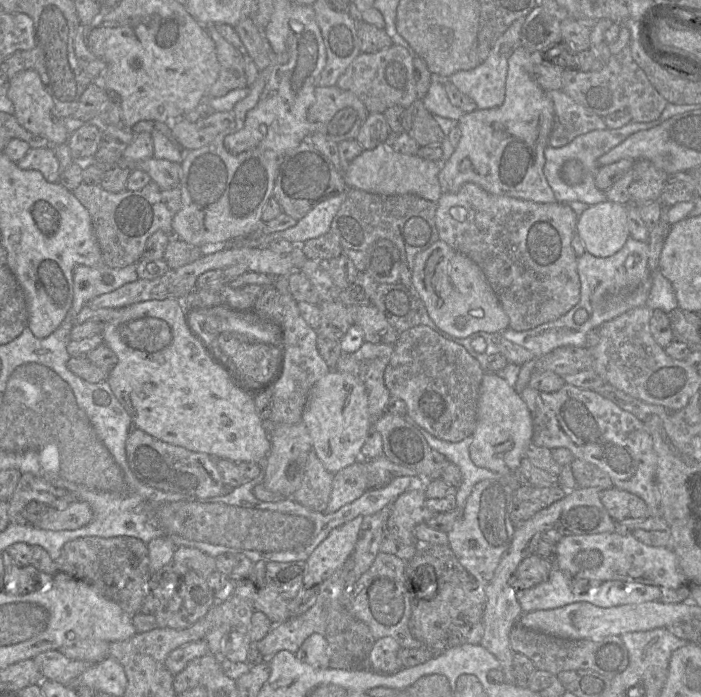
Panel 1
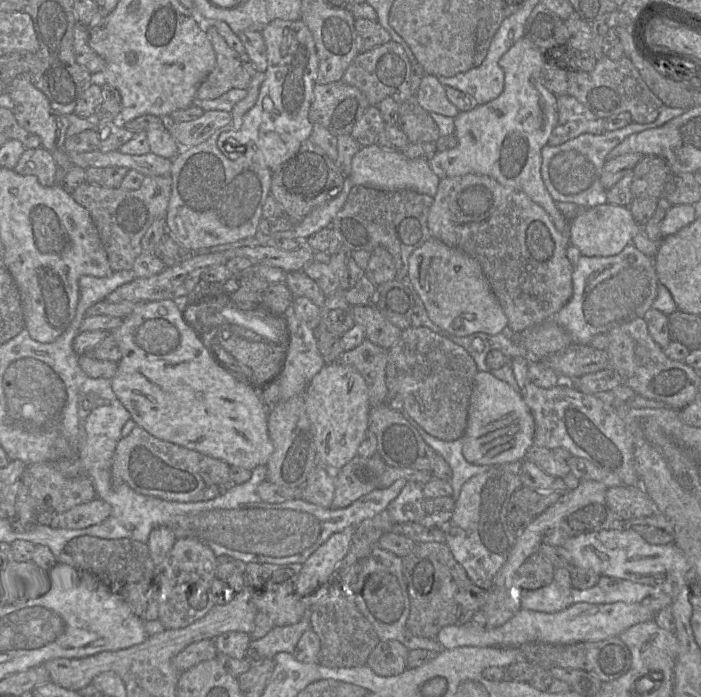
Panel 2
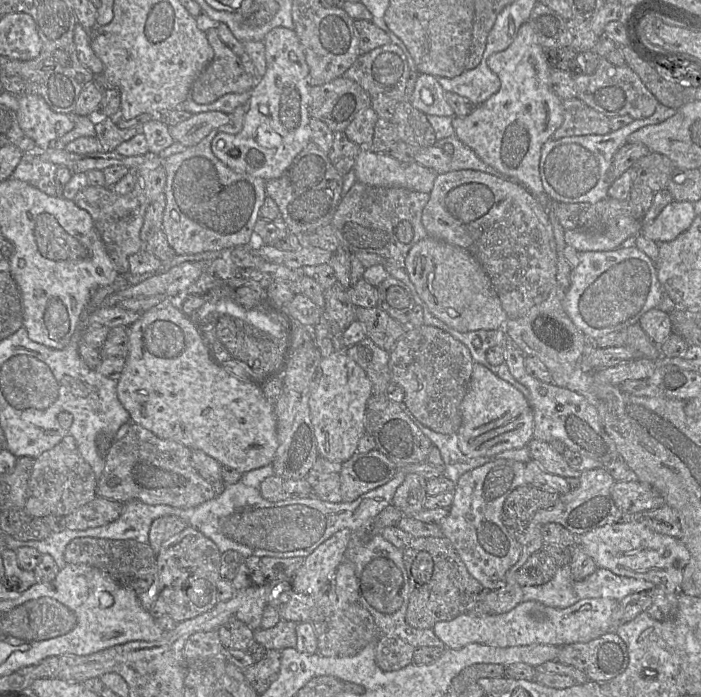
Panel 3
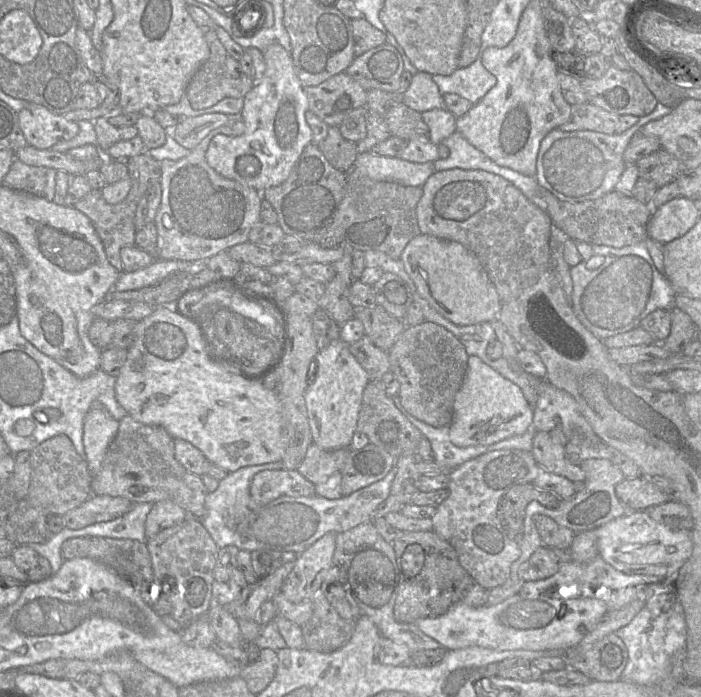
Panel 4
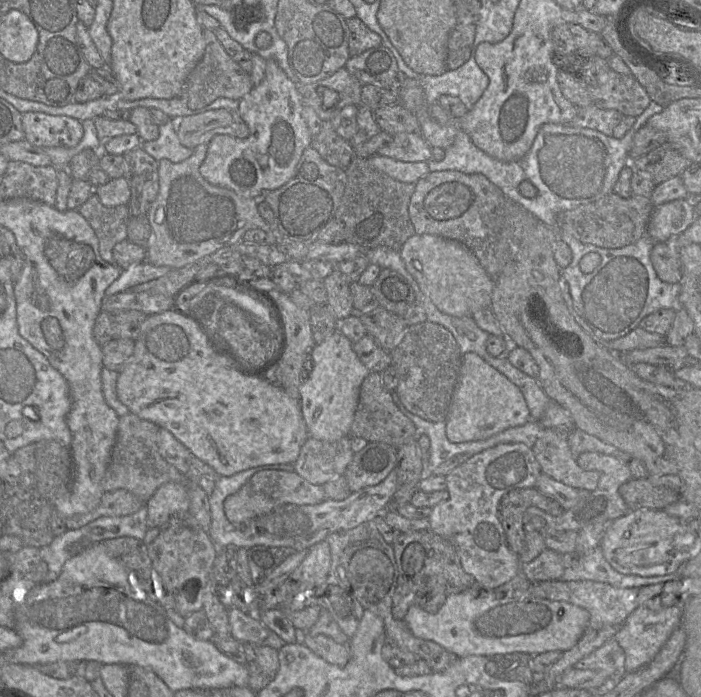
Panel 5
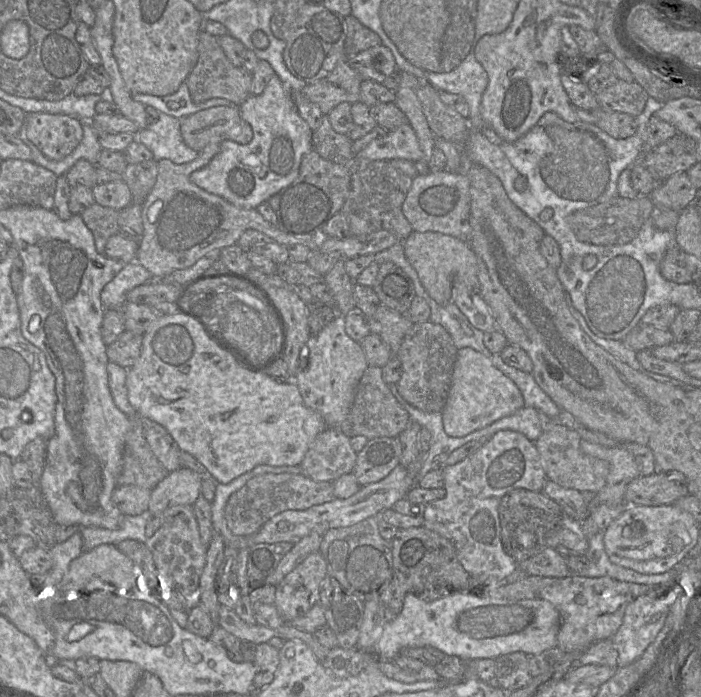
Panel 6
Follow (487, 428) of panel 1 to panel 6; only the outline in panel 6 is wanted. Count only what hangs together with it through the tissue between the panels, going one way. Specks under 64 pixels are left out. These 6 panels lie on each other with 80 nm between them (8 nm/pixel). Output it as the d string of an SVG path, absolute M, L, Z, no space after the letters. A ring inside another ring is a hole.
M473 348L458 350L451 387L442 410L443 428L448 436L466 436L524 407L524 398L517 385L496 368L490 359Z

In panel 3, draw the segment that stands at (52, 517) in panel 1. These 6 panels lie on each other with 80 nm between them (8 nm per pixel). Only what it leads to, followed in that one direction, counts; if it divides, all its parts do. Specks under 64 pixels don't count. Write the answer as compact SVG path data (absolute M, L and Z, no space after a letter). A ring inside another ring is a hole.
M96 496L92 501L63 516L65 528L86 530L106 525L116 520L123 510L123 503Z

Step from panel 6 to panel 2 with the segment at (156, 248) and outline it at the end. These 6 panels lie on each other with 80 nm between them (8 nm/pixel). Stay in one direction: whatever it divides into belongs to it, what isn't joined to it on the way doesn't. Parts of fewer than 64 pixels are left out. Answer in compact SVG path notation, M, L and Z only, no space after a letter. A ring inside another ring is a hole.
M251 79L247 96L231 111L231 123L216 130L205 142L172 159L172 188L165 218L167 233L187 251L233 243L254 237L258 232L263 205L270 195L273 172L247 160L244 154L235 160L227 158L219 150L217 140L220 134L241 128L244 115L257 101L260 86Z

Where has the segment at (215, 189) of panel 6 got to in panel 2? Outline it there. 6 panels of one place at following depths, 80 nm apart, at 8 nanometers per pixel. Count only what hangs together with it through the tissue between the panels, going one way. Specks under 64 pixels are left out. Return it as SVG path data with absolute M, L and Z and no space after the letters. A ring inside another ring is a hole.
M275 19L261 33L266 46L267 69L259 96L254 107L244 115L241 128L220 134L217 146L231 160L244 154L247 160L274 172L310 138L313 125L309 121L309 110L319 59L312 34L301 19Z

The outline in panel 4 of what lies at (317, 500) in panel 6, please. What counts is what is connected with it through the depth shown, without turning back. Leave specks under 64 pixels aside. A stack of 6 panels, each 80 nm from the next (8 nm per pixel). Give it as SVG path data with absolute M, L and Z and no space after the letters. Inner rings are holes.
M265 470L257 473L250 485L252 499L261 505L268 504L282 496L312 497L315 485L297 470Z

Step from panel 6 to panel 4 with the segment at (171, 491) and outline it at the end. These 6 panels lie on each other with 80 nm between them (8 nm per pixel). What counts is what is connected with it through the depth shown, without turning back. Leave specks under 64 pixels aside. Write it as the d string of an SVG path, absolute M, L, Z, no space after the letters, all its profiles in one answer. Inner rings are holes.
M162 500L153 503L145 522L146 540L162 530L183 522L188 513L171 500Z

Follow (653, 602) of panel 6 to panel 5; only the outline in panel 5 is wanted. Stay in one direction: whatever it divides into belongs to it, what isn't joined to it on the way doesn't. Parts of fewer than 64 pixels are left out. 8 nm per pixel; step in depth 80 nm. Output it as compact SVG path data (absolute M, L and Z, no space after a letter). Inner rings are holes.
M645 604L638 606L613 637L625 652L625 672L637 671L650 663L674 630L680 626L682 626L681 605L675 604L658 611L648 608Z

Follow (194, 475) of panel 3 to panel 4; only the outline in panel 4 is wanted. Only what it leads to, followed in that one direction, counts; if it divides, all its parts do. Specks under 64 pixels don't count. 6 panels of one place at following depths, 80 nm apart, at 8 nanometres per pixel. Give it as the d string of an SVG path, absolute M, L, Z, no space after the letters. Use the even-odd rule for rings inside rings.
M130 415L124 416L119 421L118 432L108 446L100 470L92 477L91 492L92 495L124 497L132 503L156 503L162 500L171 500L197 519L204 516L205 500L209 494L201 477L186 470L176 460L172 437L162 427L142 424Z

